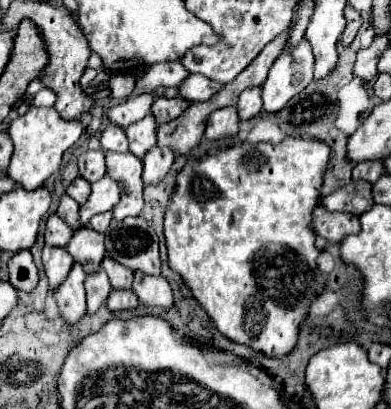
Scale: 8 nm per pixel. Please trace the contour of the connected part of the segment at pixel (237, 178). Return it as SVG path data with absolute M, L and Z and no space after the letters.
M287 136L279 144L261 142L253 146L251 142L243 142L233 148L223 148L217 154L205 156L201 160L191 158L177 176L177 192L175 192L175 198L171 198L171 204L165 214L165 238L167 238L169 266L183 276L193 296L197 298L197 302L207 310L209 318L213 320L213 324L225 338L237 344L251 346L255 352L263 352L269 358L285 358L287 354L291 354L299 338L299 326L307 320L309 306L317 298L315 270L317 270L317 256L321 254L321 250L315 246L315 232L311 228L311 220L313 220L313 210L319 206L319 198L321 198L319 190L323 184L323 174L327 170L329 158L331 158L331 150L329 146L325 146L325 142L303 140L303 138L293 138L293 136Z

